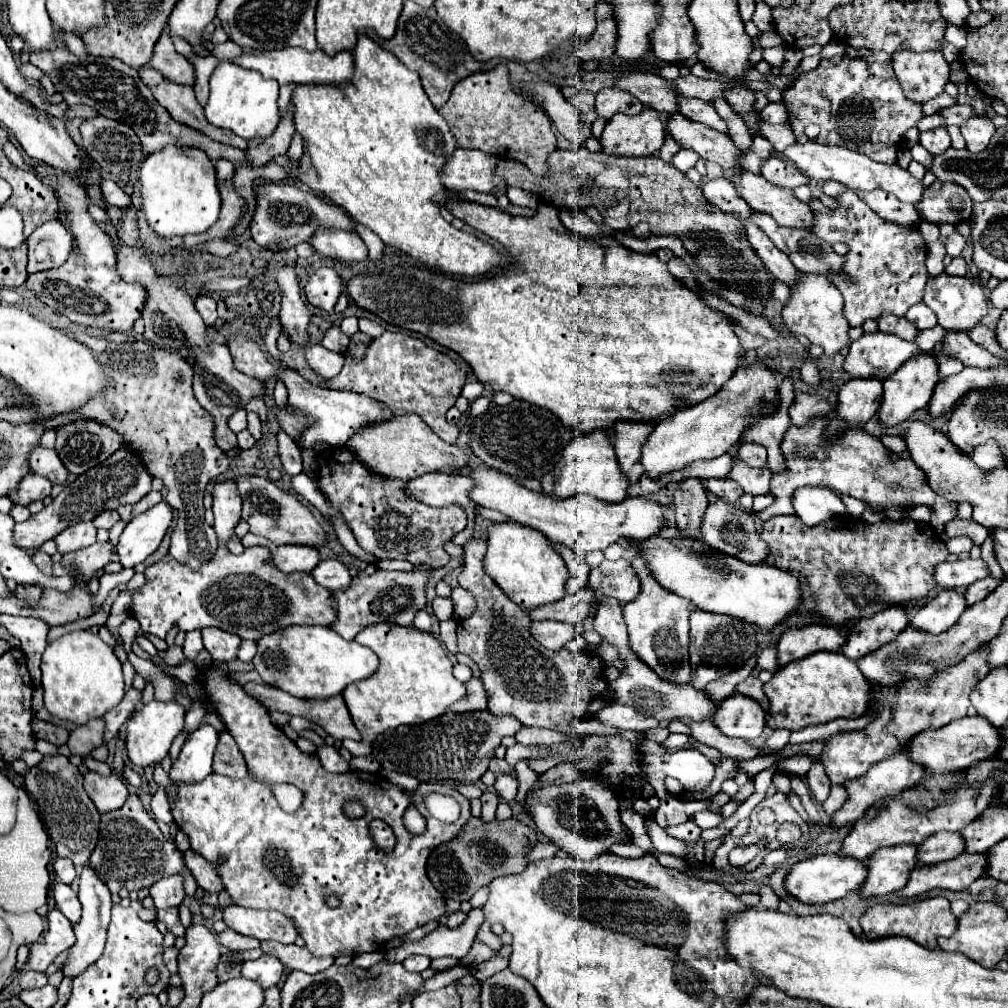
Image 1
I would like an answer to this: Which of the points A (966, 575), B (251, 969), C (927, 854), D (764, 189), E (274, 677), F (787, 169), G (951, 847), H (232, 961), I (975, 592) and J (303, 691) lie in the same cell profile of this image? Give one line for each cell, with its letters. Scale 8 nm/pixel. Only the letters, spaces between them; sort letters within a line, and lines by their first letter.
A
B
C G
D
E J
F
H
I

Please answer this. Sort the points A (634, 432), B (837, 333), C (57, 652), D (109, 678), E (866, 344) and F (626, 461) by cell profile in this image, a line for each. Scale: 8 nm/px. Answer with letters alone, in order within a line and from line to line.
A F
B
C D
E

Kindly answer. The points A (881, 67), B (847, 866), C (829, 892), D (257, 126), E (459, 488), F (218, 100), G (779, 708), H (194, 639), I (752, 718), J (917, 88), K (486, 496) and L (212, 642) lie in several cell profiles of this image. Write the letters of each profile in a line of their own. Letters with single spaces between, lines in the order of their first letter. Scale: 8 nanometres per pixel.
A
B C
D F
E
G
H
I
J
K
L

